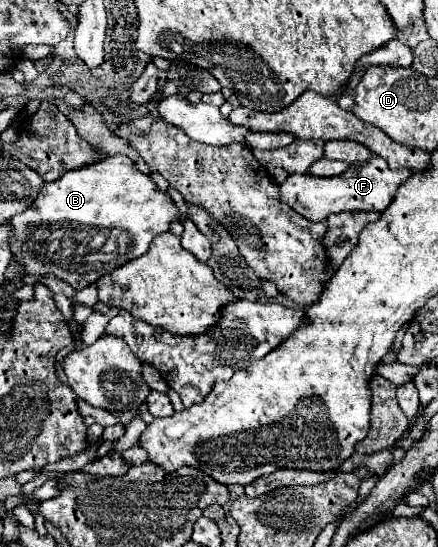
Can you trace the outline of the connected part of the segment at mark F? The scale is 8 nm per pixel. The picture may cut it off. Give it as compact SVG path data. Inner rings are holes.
M372 155L364 165L350 165L348 171L336 177L314 177L314 175L288 175L280 185L280 201L290 205L298 215L308 221L324 221L332 213L342 211L376 211L382 213L394 199L396 189L411 175L407 168L391 170L387 162Z

